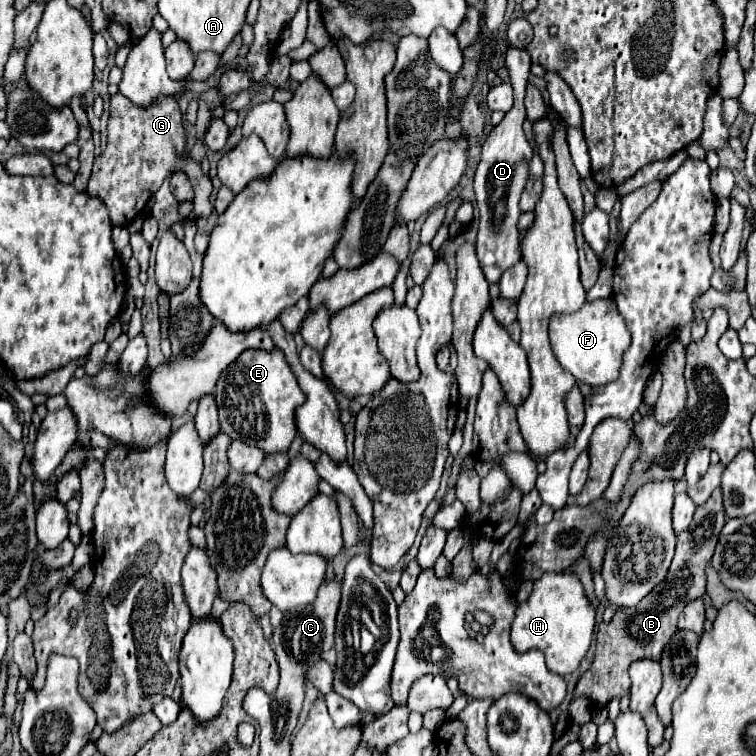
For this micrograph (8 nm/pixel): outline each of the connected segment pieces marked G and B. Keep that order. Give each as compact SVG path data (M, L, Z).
M120 93L110 101L108 119L108 145L102 155L96 157L92 177L88 181L88 195L98 197L110 211L112 225L128 227L132 219L144 211L148 199L160 189L164 179L174 173L184 171L196 191L194 213L198 221L208 219L212 213L210 177L202 171L202 165L190 157L186 151L186 133L182 127L182 113L174 97L158 97L148 107L132 105Z
M716 489L710 499L700 505L694 513L690 529L678 535L676 541L676 555L668 569L668 575L652 593L648 593L638 605L634 607L618 607L616 615L610 623L600 623L598 627L598 643L594 653L592 667L582 675L576 685L576 697L586 695L594 705L604 705L612 697L622 697L630 691L628 667L636 657L648 657L660 661L664 645L670 641L672 633L676 633L676 621L682 609L694 601L696 597L706 595L706 575L704 567L712 559L720 529L726 523L726 513L722 509L722 491Z

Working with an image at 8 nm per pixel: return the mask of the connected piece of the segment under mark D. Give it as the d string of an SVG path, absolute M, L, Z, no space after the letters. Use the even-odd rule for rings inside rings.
M510 47L506 53L506 69L510 73L510 81L514 87L514 107L506 113L504 121L492 129L492 133L486 137L480 153L480 163L476 167L474 175L474 193L476 193L476 205L478 205L478 241L476 241L476 253L484 271L486 281L498 283L502 273L510 269L514 263L520 261L520 231L516 227L520 217L520 193L526 185L528 177L528 165L534 155L534 149L526 141L526 135L522 131L522 123L526 119L524 109L524 93L530 73L530 55L526 49Z

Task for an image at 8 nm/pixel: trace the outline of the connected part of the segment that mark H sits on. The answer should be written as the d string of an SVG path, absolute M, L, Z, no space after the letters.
M550 571L544 573L538 581L534 581L526 605L518 603L512 621L512 645L518 653L530 649L542 651L550 673L568 675L580 667L580 661L588 653L592 645L594 625L596 625L596 609L586 599L578 575L572 575L568 571L564 573Z

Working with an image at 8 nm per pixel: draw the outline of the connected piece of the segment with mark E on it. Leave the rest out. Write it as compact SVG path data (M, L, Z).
M248 349L236 361L232 361L216 383L216 405L220 415L220 427L230 439L256 445L266 453L286 453L288 445L296 437L294 411L306 401L306 395L296 383L290 365L280 349Z

